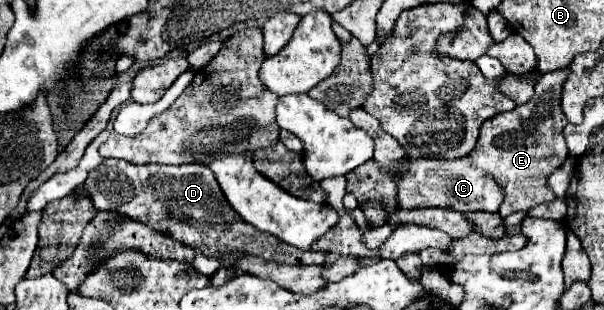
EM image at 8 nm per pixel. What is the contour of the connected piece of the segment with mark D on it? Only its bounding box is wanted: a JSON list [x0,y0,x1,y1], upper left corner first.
[84,158,324,266]

